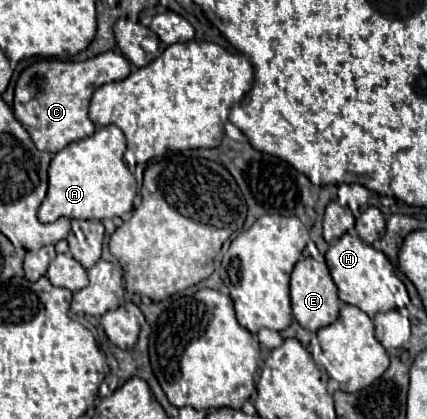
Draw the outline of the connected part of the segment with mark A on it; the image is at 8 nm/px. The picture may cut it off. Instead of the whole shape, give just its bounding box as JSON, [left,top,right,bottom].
[38,124,136,222]

